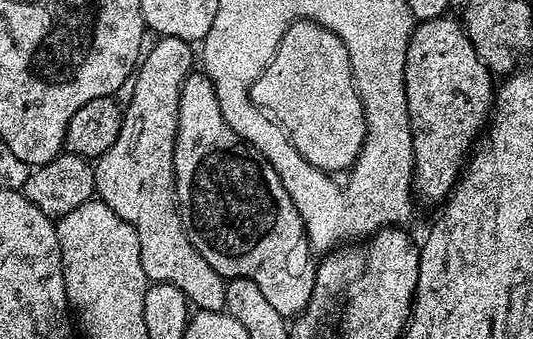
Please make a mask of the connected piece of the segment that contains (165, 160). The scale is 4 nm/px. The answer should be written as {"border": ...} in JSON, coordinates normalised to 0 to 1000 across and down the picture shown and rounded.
{"border":[[[298,112],[296,127],[291,130],[291,142],[278,162],[276,177],[270,180],[266,195],[259,195],[253,209],[259,224],[253,283],[248,286],[244,304],[231,313],[227,375],[223,378],[223,401],[216,401],[216,425],[208,425],[208,437],[201,437],[201,448],[193,448],[189,463],[180,469],[174,493],[178,572],[188,593],[201,602],[201,614],[208,614],[231,649],[238,649],[238,661],[246,661],[246,673],[253,673],[253,684],[261,696],[261,755],[268,767],[268,802],[278,814],[281,835],[311,832],[313,838],[328,838],[328,850],[336,850],[336,861],[343,861],[349,885],[368,906],[370,914],[420,914],[424,823],[417,820],[411,802],[403,802],[403,791],[396,791],[396,779],[388,779],[388,767],[381,767],[381,755],[366,732],[366,720],[358,720],[358,708],[347,681],[347,664],[340,658],[340,622],[332,605],[332,540],[325,534],[325,451],[328,448],[332,369],[336,366],[336,271],[340,268],[343,236],[351,236],[351,224],[364,215],[364,206],[366,147],[356,127],[336,118],[334,112]]]}

